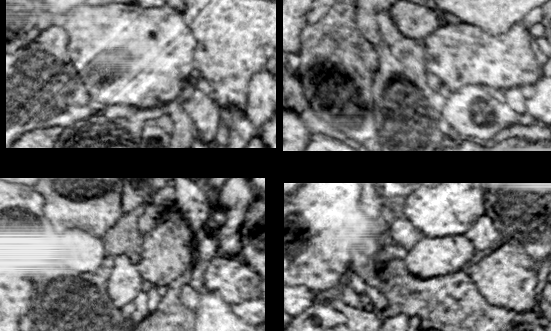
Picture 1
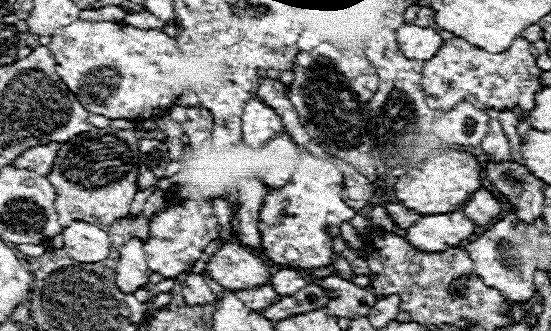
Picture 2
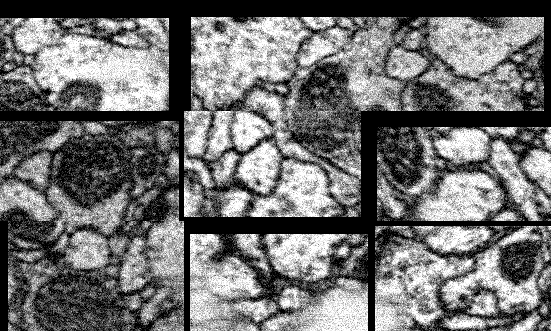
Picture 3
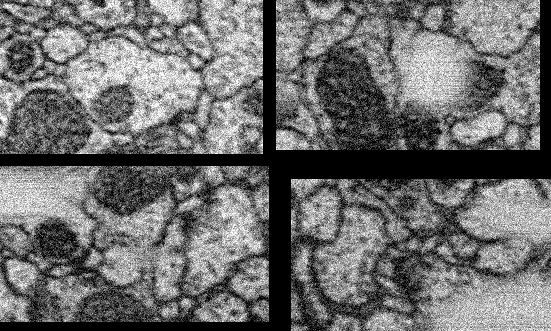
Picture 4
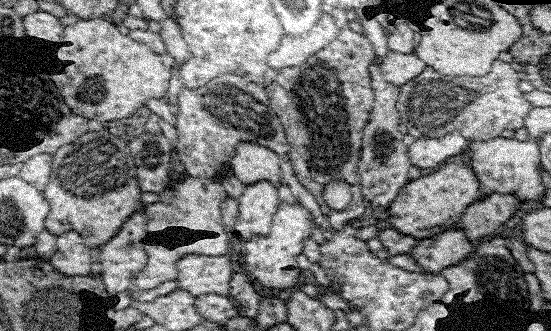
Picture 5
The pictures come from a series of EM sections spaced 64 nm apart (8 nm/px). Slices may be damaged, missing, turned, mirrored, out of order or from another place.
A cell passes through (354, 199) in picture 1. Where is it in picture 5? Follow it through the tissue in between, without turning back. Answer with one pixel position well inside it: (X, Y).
(272, 260)

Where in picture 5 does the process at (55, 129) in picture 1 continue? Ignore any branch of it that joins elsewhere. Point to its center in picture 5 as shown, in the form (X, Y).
(39, 170)

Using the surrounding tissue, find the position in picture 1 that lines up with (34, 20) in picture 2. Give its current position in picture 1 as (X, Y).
(42, 0)

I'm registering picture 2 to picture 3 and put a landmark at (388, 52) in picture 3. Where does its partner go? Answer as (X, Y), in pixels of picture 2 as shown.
(396, 31)

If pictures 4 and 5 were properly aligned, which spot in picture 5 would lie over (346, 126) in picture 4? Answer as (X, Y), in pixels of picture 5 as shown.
(314, 145)

